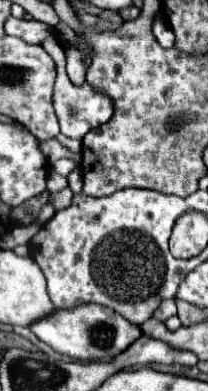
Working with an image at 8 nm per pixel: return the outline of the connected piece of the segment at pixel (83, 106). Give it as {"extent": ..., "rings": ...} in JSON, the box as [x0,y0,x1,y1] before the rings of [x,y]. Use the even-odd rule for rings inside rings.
{"extent":[41,34,113,139],"rings":[[[57,34],[47,36],[41,46],[53,56],[55,64],[57,64],[57,80],[55,80],[55,88],[53,88],[53,108],[59,120],[60,132],[74,139],[82,139],[90,130],[109,122],[109,118],[113,116],[113,102],[109,100],[107,94],[93,90],[93,86],[83,84],[83,86],[75,86],[67,72],[65,72],[65,52],[63,52],[63,44],[59,40]]]}

